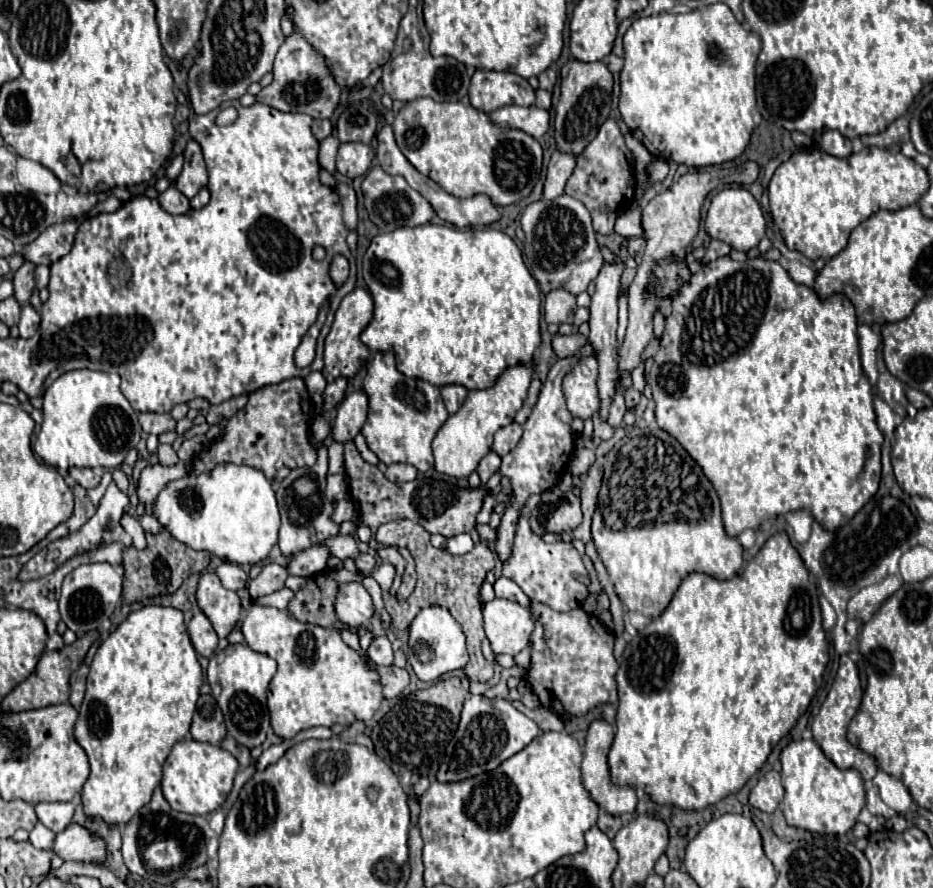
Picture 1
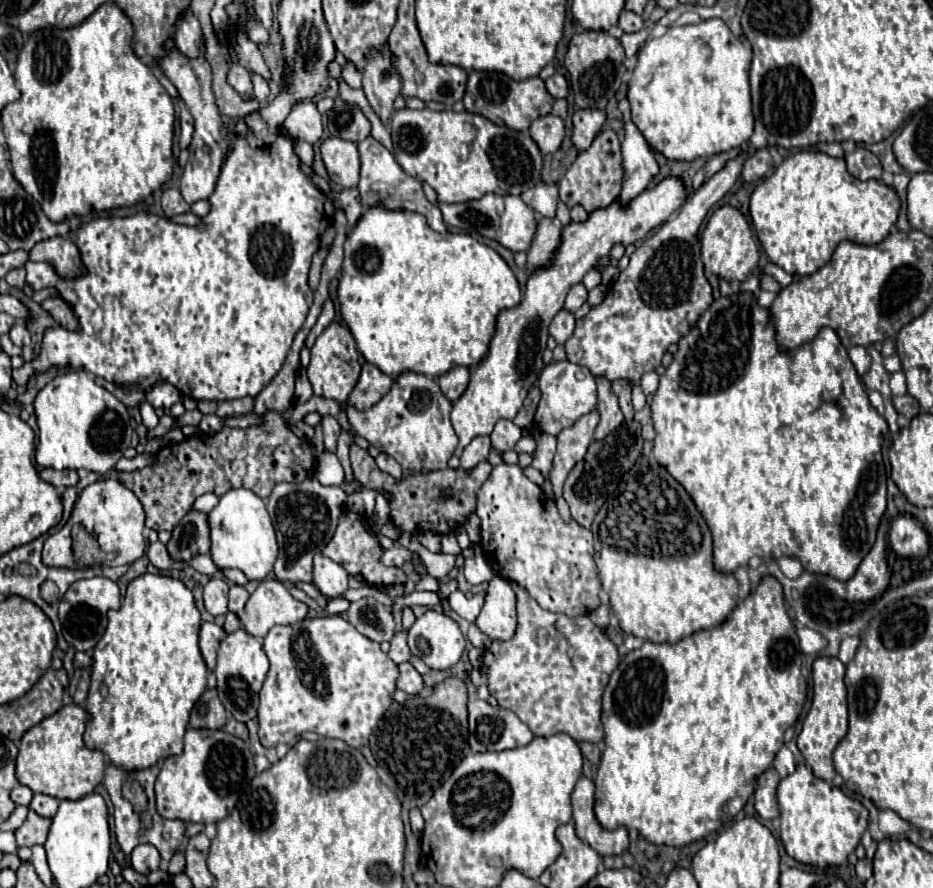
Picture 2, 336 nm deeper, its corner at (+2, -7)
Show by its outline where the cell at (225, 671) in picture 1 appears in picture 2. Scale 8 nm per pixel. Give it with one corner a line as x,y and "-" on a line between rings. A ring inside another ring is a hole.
237,629
221,641
221,647
217,653
217,667
215,667
217,691
219,691
219,699
225,705
227,713
233,715
237,721
247,723
249,719
257,717
259,689
265,681
267,669
269,669
269,659
263,651
261,641
249,635
245,629

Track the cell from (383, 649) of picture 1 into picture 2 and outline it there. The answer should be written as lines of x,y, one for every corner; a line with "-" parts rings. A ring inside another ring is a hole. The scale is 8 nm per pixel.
407,629
397,631
395,637
391,639
389,657
391,657
395,663
403,663
403,661
409,661
409,659
411,659
411,649
409,649
409,645
407,645

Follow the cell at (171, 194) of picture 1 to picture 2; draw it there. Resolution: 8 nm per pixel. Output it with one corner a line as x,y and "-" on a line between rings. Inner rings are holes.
169,187
169,189
163,191
161,205
163,205
163,211
165,211
167,217
173,217
173,215
189,211
189,205
183,201
179,189
175,189
175,187

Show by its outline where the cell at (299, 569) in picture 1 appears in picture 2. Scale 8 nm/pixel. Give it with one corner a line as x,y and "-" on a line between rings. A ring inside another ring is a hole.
345,509
339,517
339,525
337,525
337,531
333,535
333,539
327,543
327,547
323,549
323,553
327,557
331,557
333,561
339,561
349,573
353,575
361,575
365,579
367,585
371,587
387,587
387,585
401,585
407,581
405,573
401,567
385,567
381,563
381,553
383,553
383,547
379,545
377,541
377,535
369,531
367,527
367,521
363,515
355,513
355,511
349,511

